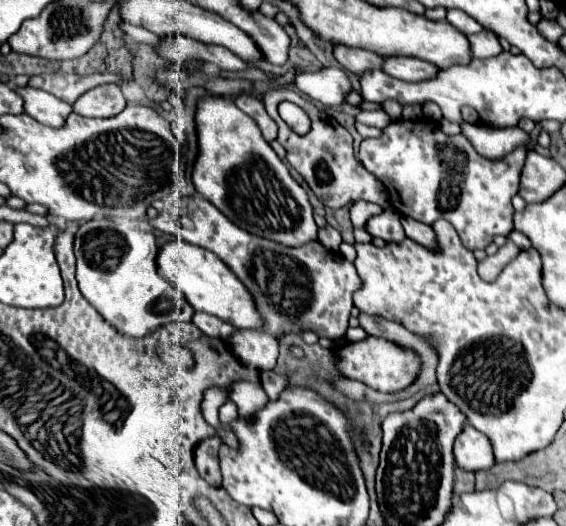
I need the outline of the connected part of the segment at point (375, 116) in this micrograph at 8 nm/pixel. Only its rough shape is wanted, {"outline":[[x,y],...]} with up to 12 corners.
{"outline":[[361,111],[359,123],[385,129],[391,117],[377,111]]}

